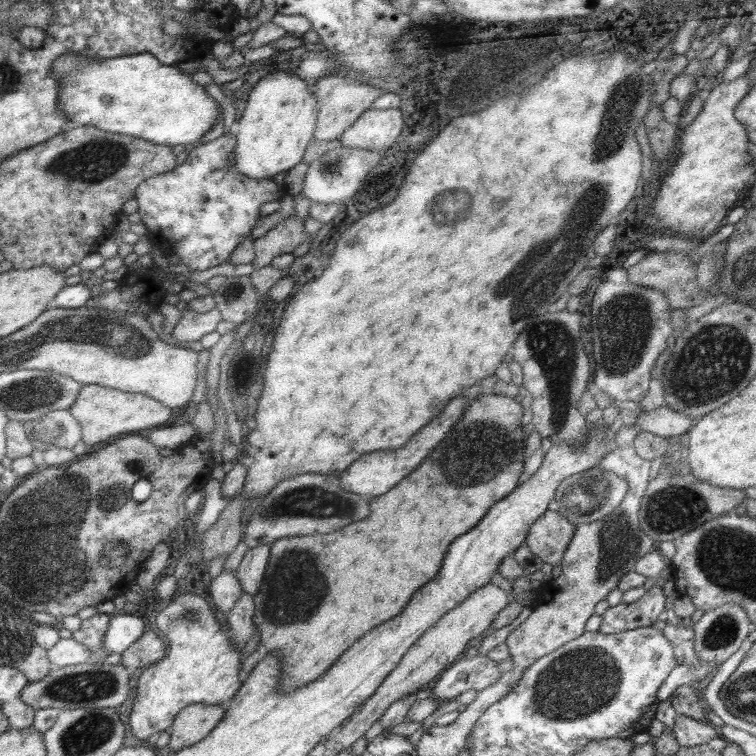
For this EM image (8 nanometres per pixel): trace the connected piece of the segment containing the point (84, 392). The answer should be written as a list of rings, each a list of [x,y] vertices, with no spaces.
[[[97,384],[82,385],[76,399],[67,409],[80,424],[80,440],[83,440],[83,444],[89,444],[89,446],[98,442],[115,440],[116,436],[119,438],[119,434],[161,426],[171,418],[171,409],[163,406],[150,396],[101,388]]]

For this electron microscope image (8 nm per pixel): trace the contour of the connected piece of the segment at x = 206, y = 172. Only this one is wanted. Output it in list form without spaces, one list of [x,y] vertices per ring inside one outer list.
[[[230,130],[219,138],[200,144],[188,152],[182,164],[175,165],[169,172],[150,176],[140,182],[134,190],[137,213],[147,228],[147,239],[159,246],[162,255],[177,254],[179,263],[187,265],[191,272],[207,270],[221,265],[231,255],[231,250],[247,236],[260,217],[261,204],[276,200],[282,195],[278,178],[252,179],[237,170],[235,165],[228,166],[227,157],[234,155],[236,133]]]

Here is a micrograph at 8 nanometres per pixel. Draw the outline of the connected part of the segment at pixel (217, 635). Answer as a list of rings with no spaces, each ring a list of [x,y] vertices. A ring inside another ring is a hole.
[[[183,593],[176,598],[173,598],[169,605],[165,606],[155,620],[155,628],[167,637],[169,644],[169,652],[167,655],[147,665],[145,670],[137,678],[135,686],[134,703],[131,706],[129,714],[129,728],[136,739],[147,740],[151,734],[169,730],[175,719],[175,716],[185,706],[190,704],[223,704],[229,699],[235,697],[236,692],[240,688],[237,676],[243,657],[239,656],[239,646],[230,644],[228,640],[229,634],[222,630],[222,627],[217,623],[215,615],[207,602],[201,598],[201,595],[195,593]]]

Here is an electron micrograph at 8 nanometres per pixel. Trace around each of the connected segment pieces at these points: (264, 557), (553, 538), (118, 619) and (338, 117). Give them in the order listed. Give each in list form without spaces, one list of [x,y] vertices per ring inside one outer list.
[[[269,544],[254,546],[246,551],[235,570],[235,578],[245,594],[253,596],[258,590],[269,561]]]
[[[547,510],[533,521],[524,542],[543,563],[556,566],[562,562],[574,527],[575,525],[559,512]]]
[[[127,610],[113,613],[102,638],[102,650],[106,650],[106,654],[121,654],[145,630],[149,630],[149,626],[145,628],[143,620],[127,614]]]
[[[325,76],[317,78],[313,83],[313,96],[317,100],[318,113],[313,136],[317,140],[339,140],[341,133],[355,122],[355,119],[381,94],[383,90],[367,85],[359,78],[341,78],[341,76]]]

